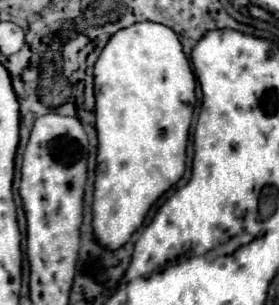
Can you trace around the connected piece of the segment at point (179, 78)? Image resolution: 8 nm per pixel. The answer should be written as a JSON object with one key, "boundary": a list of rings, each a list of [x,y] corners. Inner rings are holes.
{"boundary":[[[140,21],[140,23],[134,23],[126,29],[120,29],[118,33],[114,33],[108,41],[108,45],[104,47],[102,55],[98,57],[94,65],[94,91],[95,91],[95,115],[96,123],[95,128],[98,131],[98,169],[96,169],[96,183],[94,183],[94,235],[96,239],[100,239],[100,243],[106,247],[106,249],[118,249],[122,247],[130,237],[132,233],[142,225],[144,221],[144,215],[148,213],[148,209],[152,207],[152,203],[166,191],[170,189],[182,175],[184,175],[184,169],[186,169],[186,143],[188,143],[188,131],[190,131],[190,123],[192,123],[192,111],[194,111],[194,105],[196,105],[196,95],[194,95],[194,89],[196,89],[196,79],[194,79],[194,73],[190,69],[190,63],[182,51],[182,43],[178,39],[178,35],[166,27],[166,25],[160,25],[160,23],[152,23],[152,21]]]}

